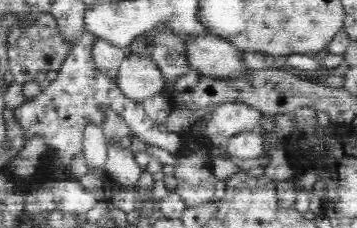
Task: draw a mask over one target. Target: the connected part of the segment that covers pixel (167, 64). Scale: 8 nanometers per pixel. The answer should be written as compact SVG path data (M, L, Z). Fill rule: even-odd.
M167 25L145 32L129 45L132 54L147 56L155 61L165 79L167 96L175 79L192 70L185 54L185 35L176 34Z

